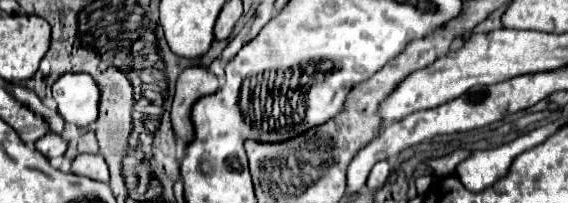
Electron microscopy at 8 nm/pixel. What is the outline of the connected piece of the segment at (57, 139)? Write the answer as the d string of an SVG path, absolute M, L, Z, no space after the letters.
M47 134L43 136L43 140L37 142L37 150L47 156L47 158L57 158L63 156L67 152L67 140L63 134Z

